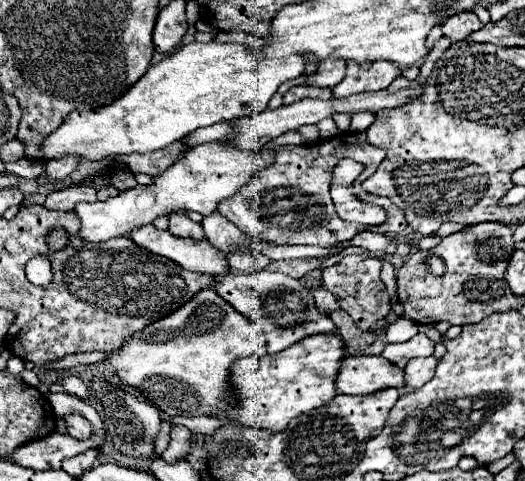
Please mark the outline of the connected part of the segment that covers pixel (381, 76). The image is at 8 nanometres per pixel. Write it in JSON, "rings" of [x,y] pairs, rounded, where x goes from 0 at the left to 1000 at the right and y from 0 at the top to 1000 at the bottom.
{"rings":[[[716,127],[705,139],[686,139],[682,131],[663,131],[659,160],[636,185],[636,202],[663,202],[690,189],[724,189],[735,185],[766,143],[743,127]]]}

